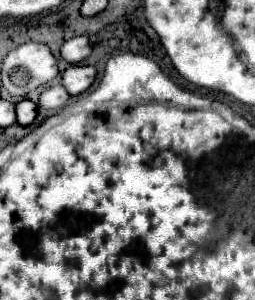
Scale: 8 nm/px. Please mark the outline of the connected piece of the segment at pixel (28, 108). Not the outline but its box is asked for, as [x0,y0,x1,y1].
[16,100,36,126]

